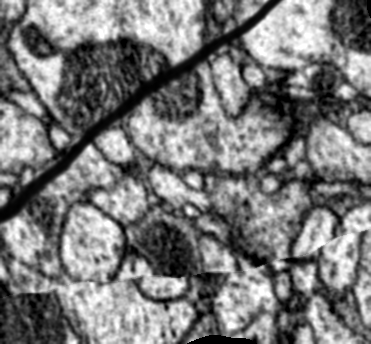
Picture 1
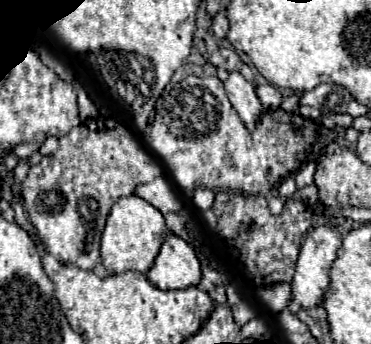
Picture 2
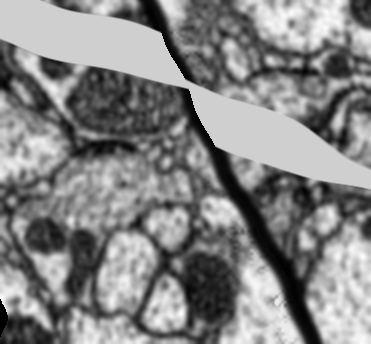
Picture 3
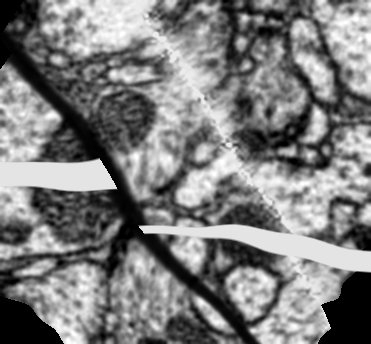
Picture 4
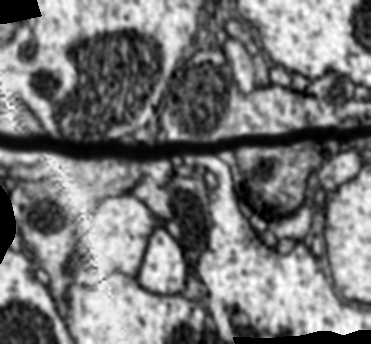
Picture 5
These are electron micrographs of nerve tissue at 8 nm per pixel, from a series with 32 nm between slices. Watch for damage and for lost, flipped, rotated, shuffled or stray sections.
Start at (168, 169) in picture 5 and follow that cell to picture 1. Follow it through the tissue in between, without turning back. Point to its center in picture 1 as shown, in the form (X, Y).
(129, 202)

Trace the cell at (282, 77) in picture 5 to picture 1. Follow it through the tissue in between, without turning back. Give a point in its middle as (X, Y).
(253, 75)

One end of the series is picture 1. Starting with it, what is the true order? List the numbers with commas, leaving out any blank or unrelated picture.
1, 2, 4, 3, 5

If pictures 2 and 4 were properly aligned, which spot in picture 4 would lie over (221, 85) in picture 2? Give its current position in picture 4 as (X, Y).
(113, 86)

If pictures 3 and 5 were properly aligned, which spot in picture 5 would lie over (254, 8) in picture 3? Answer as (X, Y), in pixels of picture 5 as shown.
(260, 17)

